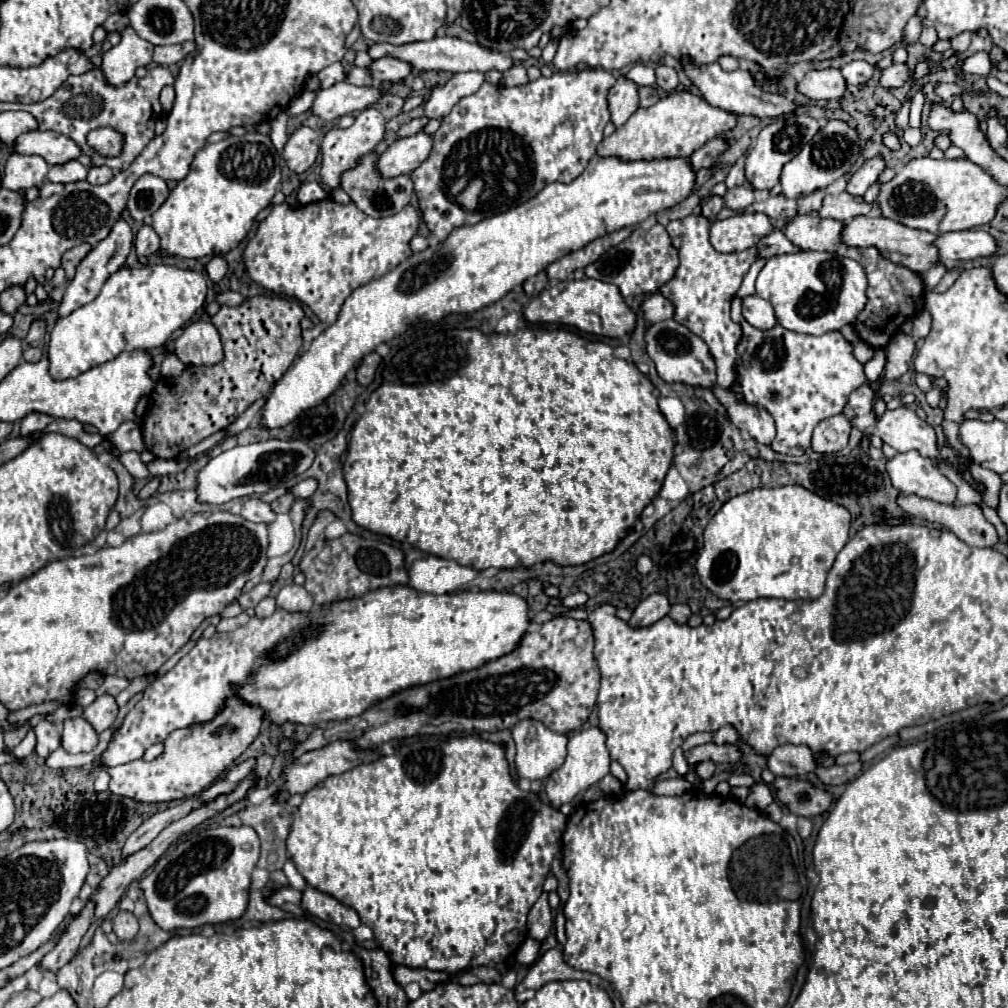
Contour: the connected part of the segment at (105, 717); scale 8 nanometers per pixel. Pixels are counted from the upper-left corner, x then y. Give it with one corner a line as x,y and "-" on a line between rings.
101,695
89,707
83,709
83,717
93,725
97,733
103,733
113,725
117,717
117,703
111,695

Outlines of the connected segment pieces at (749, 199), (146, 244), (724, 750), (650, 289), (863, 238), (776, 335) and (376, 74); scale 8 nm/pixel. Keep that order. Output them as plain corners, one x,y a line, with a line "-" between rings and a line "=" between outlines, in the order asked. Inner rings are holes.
733,187
725,193
725,205
729,209
735,209
735,211
745,211
753,201
755,201
755,193
751,187
=
141,225
135,235
135,251
139,257
149,257
159,251
159,235
151,225
=
705,743
705,745
699,745
691,751
685,753
687,761
689,763
701,763
701,761
713,761
713,763
731,763
731,765
737,765
743,757
743,753
739,751
737,745
717,745
717,743
=
657,223
651,229
641,229
641,227
633,229
633,233
625,241
607,249
607,253
603,253
599,261
587,265
585,275
605,283
613,283
621,289
623,297
629,297
629,295
655,293
661,285
665,285
675,275
677,267
679,267
679,251
673,247
665,227
=
855,217
849,225
845,225
843,241
851,247
877,247
883,257
909,267
915,273
925,273
931,269
931,265
937,265
939,249
935,249
935,233
923,231
923,229
911,229
897,221
885,219
885,217
=
757,259
749,273
743,279
743,285
739,287
739,293
731,305
731,319
735,323
741,325
743,329
743,337
737,345
737,365
735,365
735,393
741,395
741,401
747,405
755,405
755,407
763,407
769,411
769,415
775,419
777,425
777,437
771,443
771,449
777,453
785,453
785,455
803,455
807,451
807,447
811,445
811,433
815,429
815,425
831,415
839,415
847,403
847,397
851,395
851,391
855,391
859,385
863,385
865,373
863,373
863,365
853,357
853,347
851,343
839,333
839,331
831,331
825,335
805,335
805,333
795,333
789,329
783,329
781,325
775,325
775,329
769,331
761,331
755,329
753,325
749,325
743,315
741,315
741,295
747,293
755,293
755,279
757,273
761,271
761,267
765,265
765,259
=
381,57
373,59
367,71
375,83
397,83
411,73
411,65
395,57

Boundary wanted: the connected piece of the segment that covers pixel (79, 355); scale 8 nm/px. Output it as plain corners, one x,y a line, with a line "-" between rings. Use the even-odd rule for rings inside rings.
159,263
139,269
121,267
105,283
95,301
59,319
49,335
47,359
55,381
77,377
91,367
115,359
123,351
161,347
205,303
207,283
197,271

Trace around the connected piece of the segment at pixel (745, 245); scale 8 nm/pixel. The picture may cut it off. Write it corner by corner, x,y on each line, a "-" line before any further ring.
743,213
711,225
711,245
721,253
745,251
755,247
773,231
773,223
765,213

